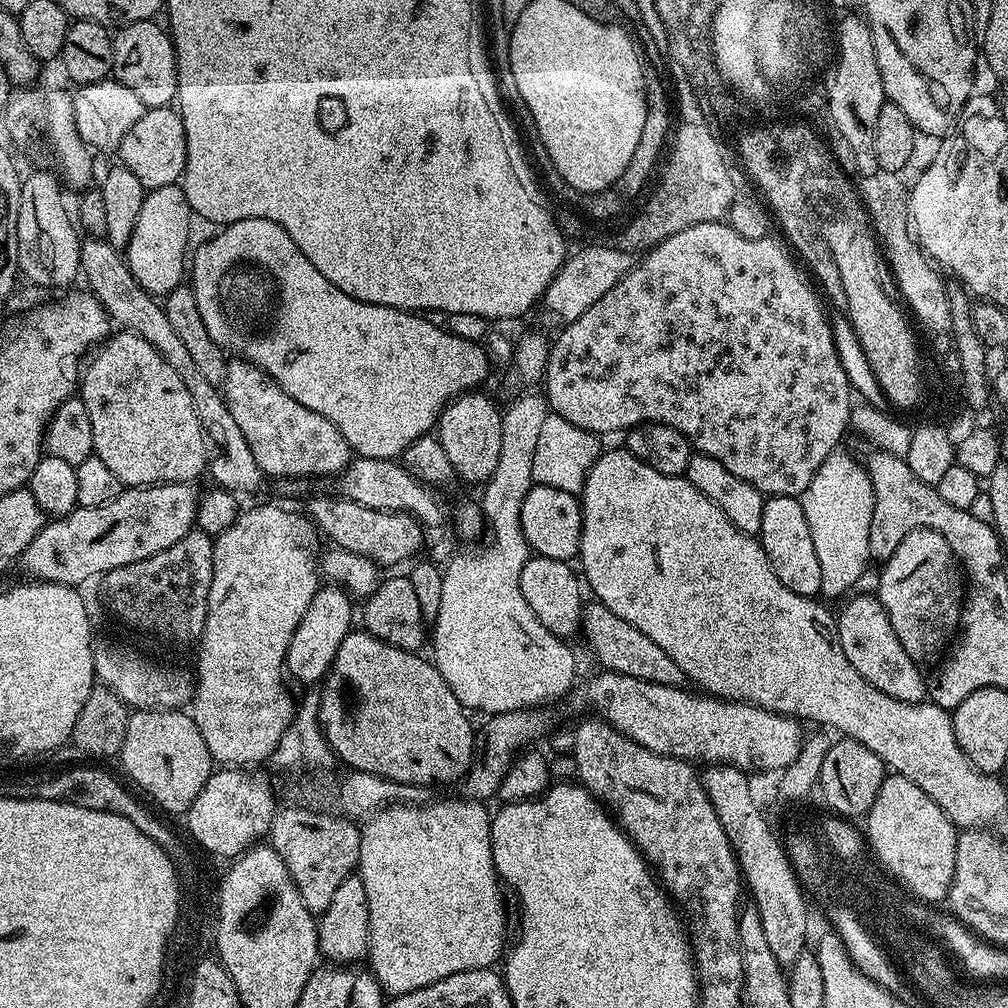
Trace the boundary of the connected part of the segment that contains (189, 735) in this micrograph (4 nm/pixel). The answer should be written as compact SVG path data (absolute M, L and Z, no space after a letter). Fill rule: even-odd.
M149 708L136 710L129 715L126 726L126 738L122 742L122 750L118 757L124 763L124 772L157 804L168 812L187 813L188 808L202 794L202 786L212 777L214 761L206 746L206 738L202 738L202 730L193 722L191 715L184 710L170 708Z

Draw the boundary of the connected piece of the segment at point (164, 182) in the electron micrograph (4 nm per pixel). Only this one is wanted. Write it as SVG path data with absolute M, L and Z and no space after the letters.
M172 106L149 108L144 111L142 118L138 118L138 122L134 122L134 126L130 126L130 130L126 130L126 134L119 137L119 152L119 163L128 168L130 174L137 176L138 182L142 182L144 189L151 190L177 183L183 177L184 167L186 166L186 126L182 126L179 111Z

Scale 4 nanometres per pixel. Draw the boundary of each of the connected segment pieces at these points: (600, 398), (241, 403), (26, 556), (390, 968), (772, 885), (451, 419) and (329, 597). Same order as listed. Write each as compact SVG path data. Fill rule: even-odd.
M719 220L690 226L655 245L648 254L641 264L639 261L614 287L606 290L606 294L602 294L602 298L598 298L598 302L594 302L590 310L586 310L576 320L567 321L563 325L564 329L557 334L556 341L551 341L547 373L542 380L551 411L566 422L595 434L620 434L638 424L649 422L665 424L680 431L696 452L717 459L726 470L743 481L750 482L765 495L803 495L818 467L841 445L839 442L845 430L849 429L850 411L854 406L848 372L840 361L839 350L836 349L836 336L832 333L832 328L824 317L824 308L816 301L811 286L800 277L795 262L784 253L782 245L775 244L772 238L742 238L742 234L736 233L729 224Z
M236 358L229 363L222 391L230 415L238 422L238 430L242 430L242 438L246 438L246 446L250 446L250 454L254 454L254 462L258 462L265 477L335 477L353 459L352 449L334 422L322 418L322 414L314 410L306 410L302 402L294 402L278 382L247 360Z
M149 484L147 486L128 486L121 492L114 502L100 507L77 507L75 511L59 518L52 518L45 523L44 528L26 546L20 555L19 567L29 572L31 579L45 584L67 584L80 586L83 580L91 576L103 577L104 573L114 570L118 566L126 566L130 562L138 562L142 558L150 558L166 546L174 546L178 538L193 531L196 522L196 511L201 493L196 492L197 485L187 484Z
M459 798L460 800L432 800L429 804L425 802L397 802L395 804L389 804L369 815L367 819L363 821L360 828L360 862L358 865L358 875L362 886L366 886L366 902L368 903L368 917L370 918L370 930L368 931L368 955L366 957L367 963L370 965L370 971L373 976L376 977L377 982L381 984L383 991L387 993L389 997L401 996L407 992L413 992L418 990L422 986L427 984L433 984L438 982L442 978L446 978L450 974L458 974L463 972L466 968L492 968L493 965L501 959L502 953L506 948L506 940L504 944L504 896L502 891L502 881L496 874L496 867L494 866L494 858L492 857L492 816L490 812L487 812L485 805L478 800L469 800L467 798Z
M713 763L705 768L708 769L703 769L702 772L704 789L722 822L724 833L728 835L728 840L732 843L743 883L746 885L747 891L748 888L752 891L753 901L751 900L751 903L754 905L756 913L760 915L762 934L766 934L766 946L770 946L770 954L774 954L774 958L778 958L781 966L791 966L806 951L807 944L804 943L808 940L808 906L810 907L806 893L796 880L795 872L784 853L781 837L765 831L764 824L761 824L760 817L756 815L747 786L748 776L741 769L731 768L729 764Z
M473 390L470 392L464 393L462 396L457 396L456 399L450 401L448 405L444 407L443 414L440 415L440 419L438 421L438 439L442 442L442 450L446 450L446 458L450 458L450 466L452 467L453 473L457 477L460 476L465 480L468 484L478 484L478 486L484 486L487 481L490 479L491 475L494 474L494 470L497 469L497 463L499 454L501 453L501 445L502 445L502 422L501 422L501 409L498 407L496 409L496 404L491 400L488 396L483 396L483 391Z
M339 586L317 587L314 598L310 598L310 606L306 606L306 614L302 614L290 638L286 672L291 679L293 676L294 679L308 684L304 686L312 686L315 680L317 683L327 675L338 654L338 646L342 646L349 632L353 631L352 604L353 597Z

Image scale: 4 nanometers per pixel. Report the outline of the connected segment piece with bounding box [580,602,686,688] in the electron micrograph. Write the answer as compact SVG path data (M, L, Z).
M591 603L583 605L580 627L582 637L584 636L585 642L588 643L589 650L596 655L601 669L626 674L630 678L642 678L646 682L654 682L671 688L685 687L684 672L678 666L678 662L674 662L674 658L670 658L670 654L666 654L666 650L658 646L658 642L646 638L646 634L638 630L638 626L630 626L630 622L618 618L618 614L611 612L605 604Z

